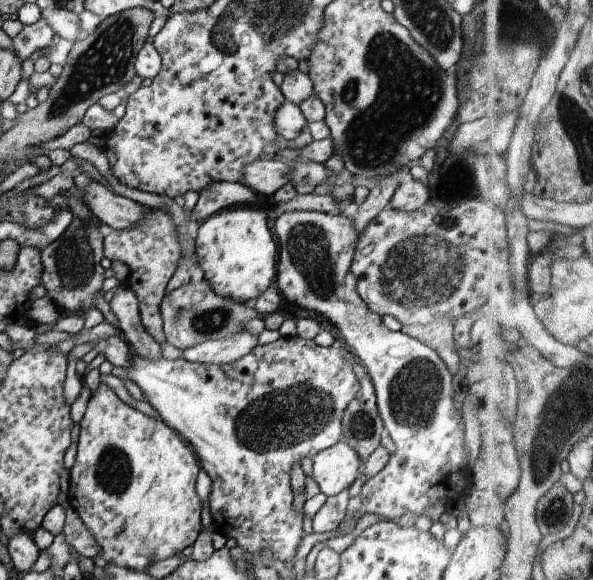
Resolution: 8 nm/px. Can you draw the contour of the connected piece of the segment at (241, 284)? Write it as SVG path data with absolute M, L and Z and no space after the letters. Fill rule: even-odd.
M242 204L216 212L197 225L194 238L197 263L204 271L204 279L211 285L216 295L251 305L274 283L277 274L278 249L274 242L275 237L268 226L266 212L259 206Z

